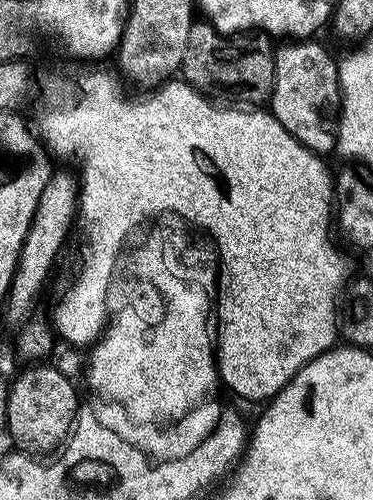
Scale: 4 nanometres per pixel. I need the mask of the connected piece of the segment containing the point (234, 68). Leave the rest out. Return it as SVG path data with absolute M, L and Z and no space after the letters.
M209 22L195 23L188 38L181 75L199 92L233 102L238 106L266 106L271 103L276 82L276 52L262 34L221 36Z

